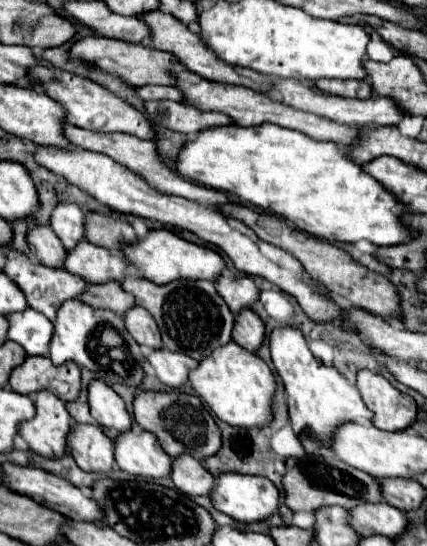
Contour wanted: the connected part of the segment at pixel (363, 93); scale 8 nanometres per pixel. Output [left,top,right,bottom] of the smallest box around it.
[315,80,371,98]

